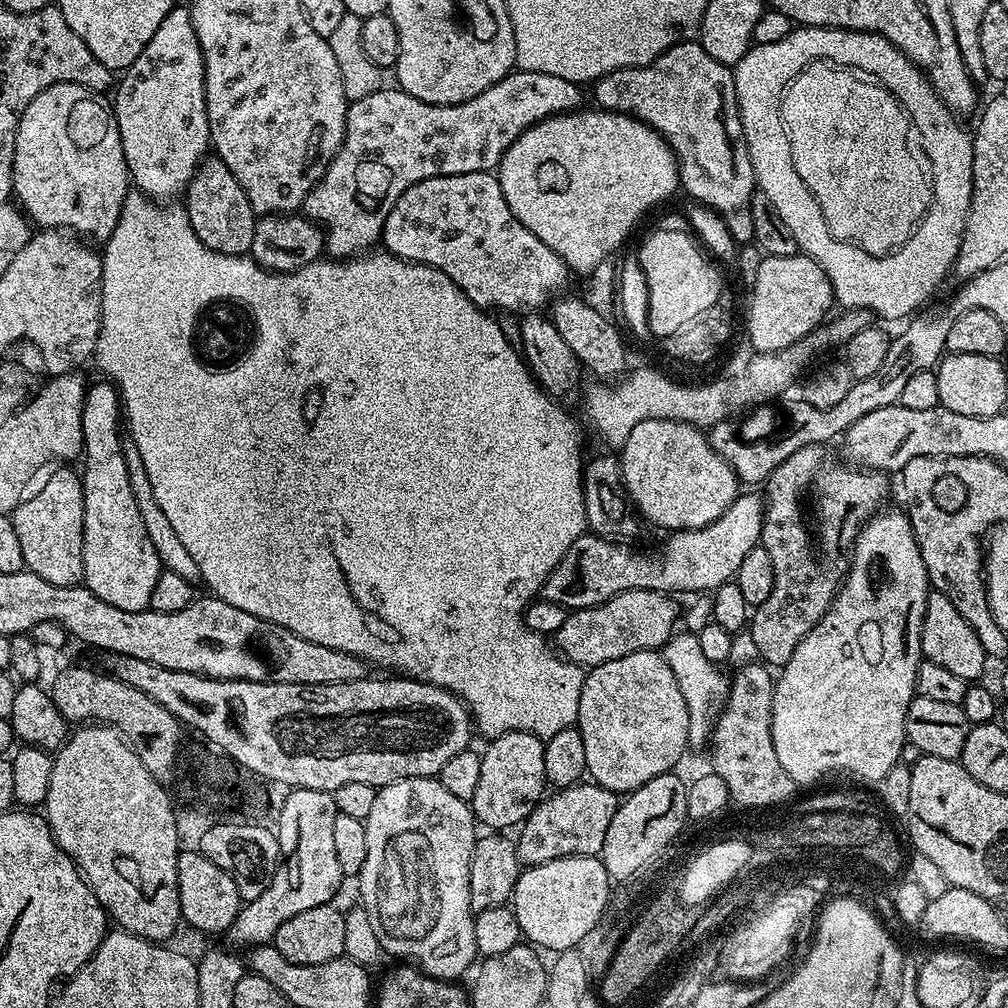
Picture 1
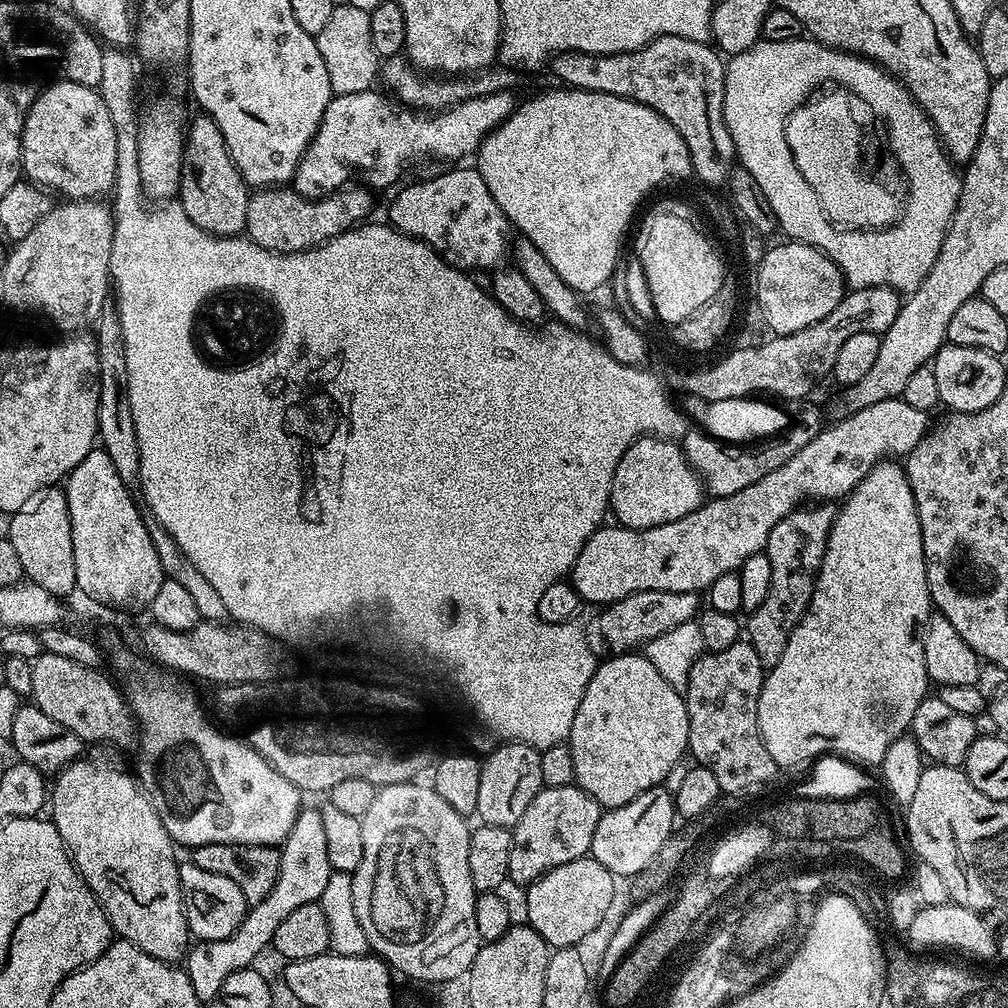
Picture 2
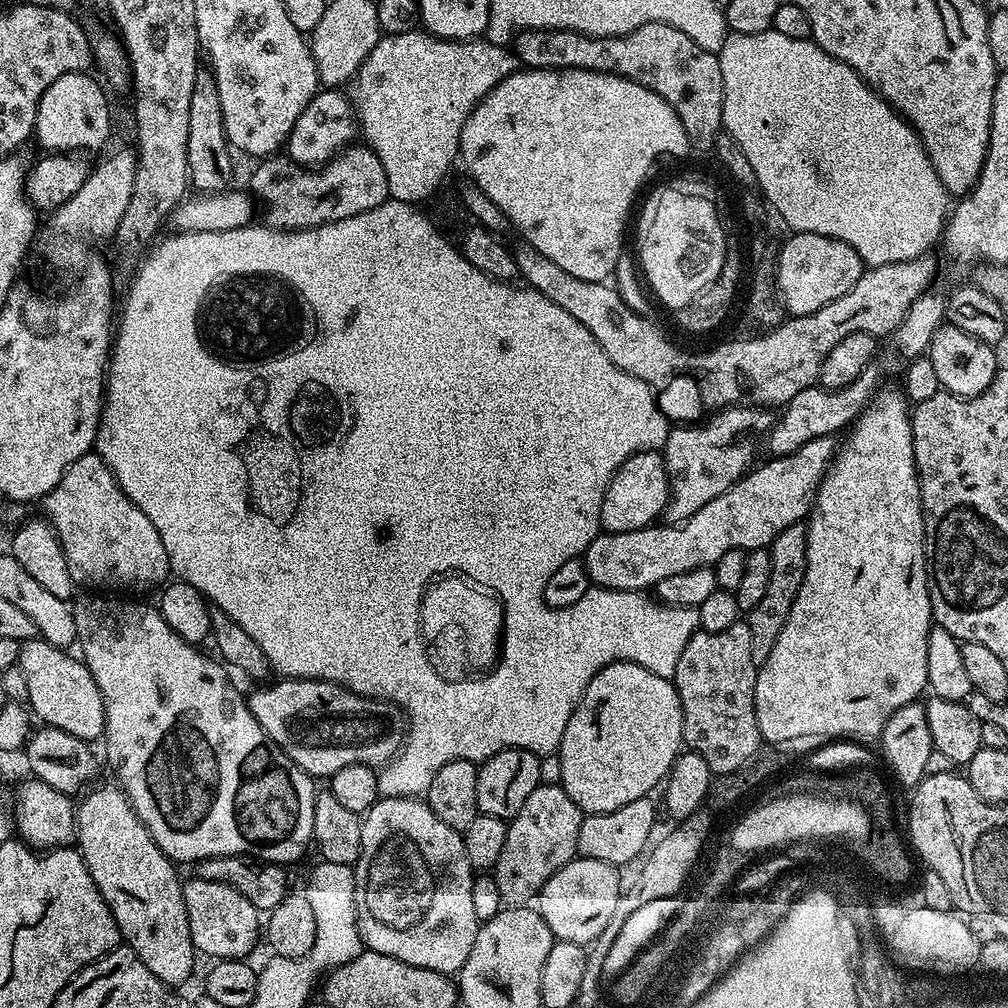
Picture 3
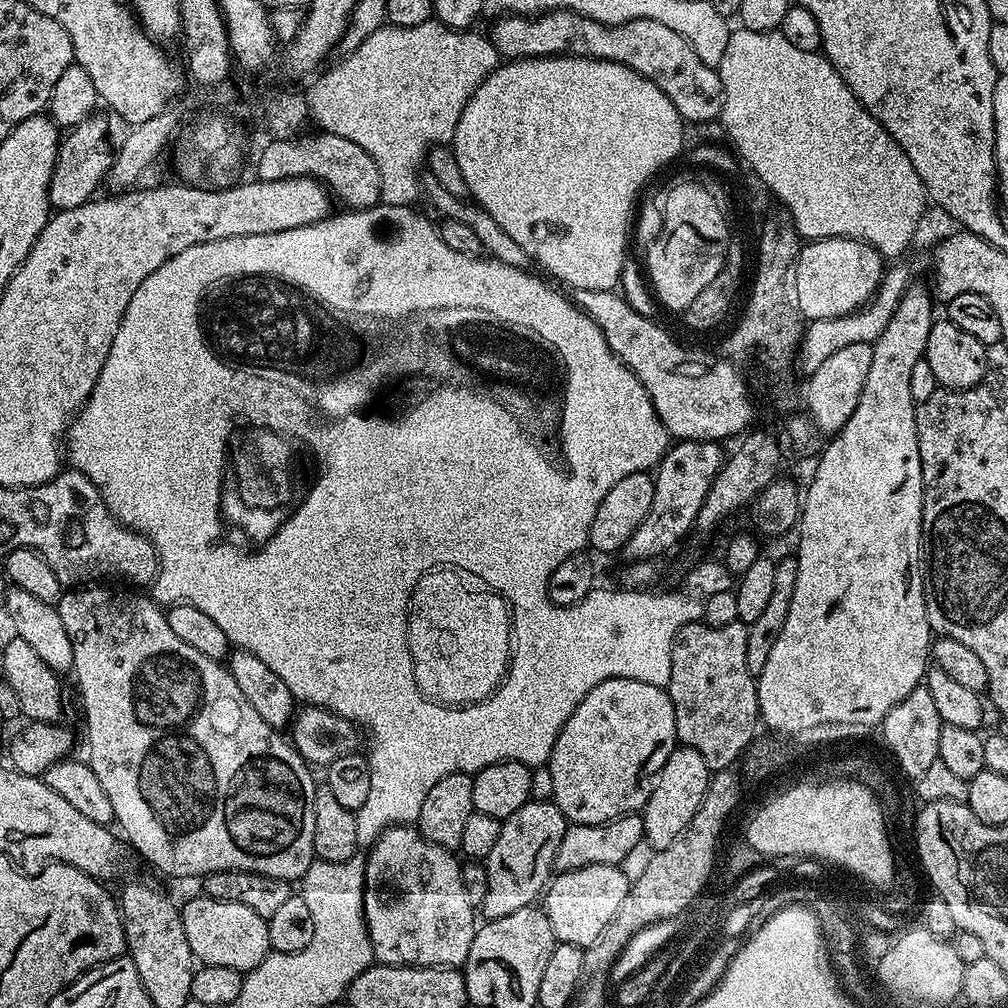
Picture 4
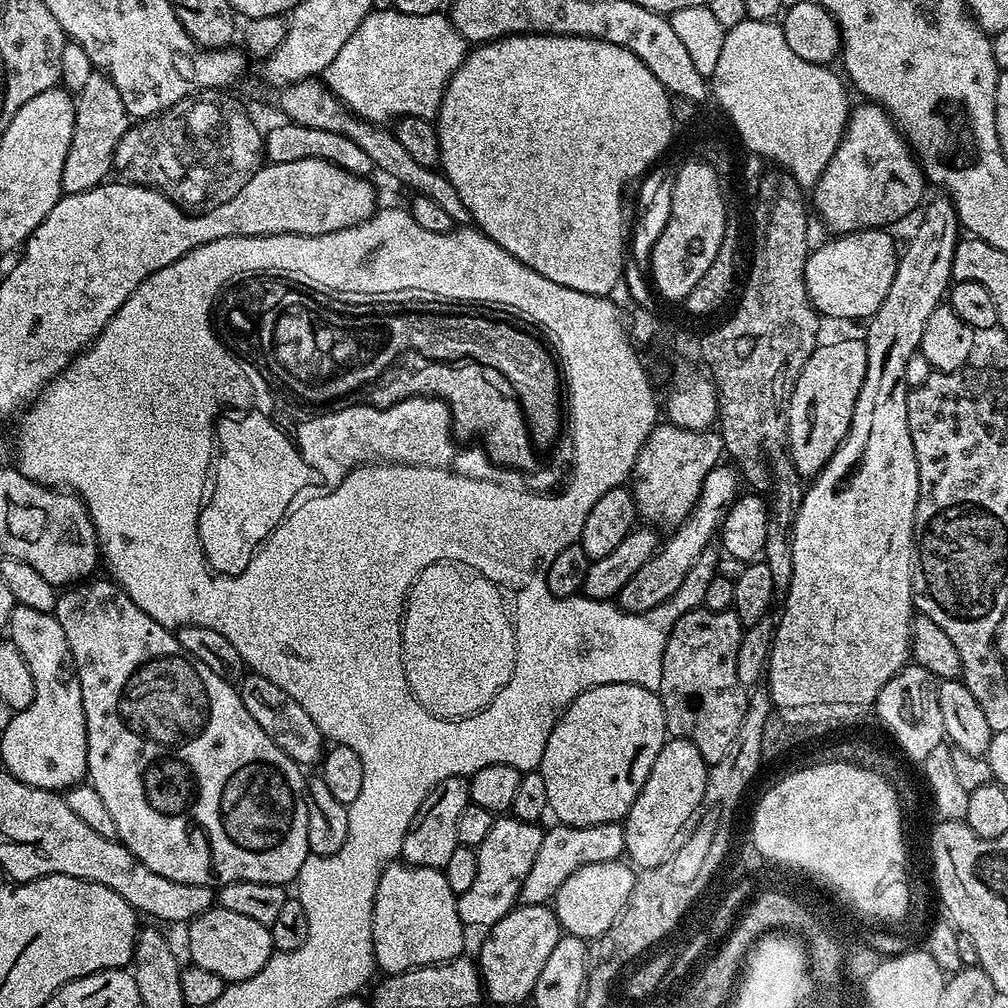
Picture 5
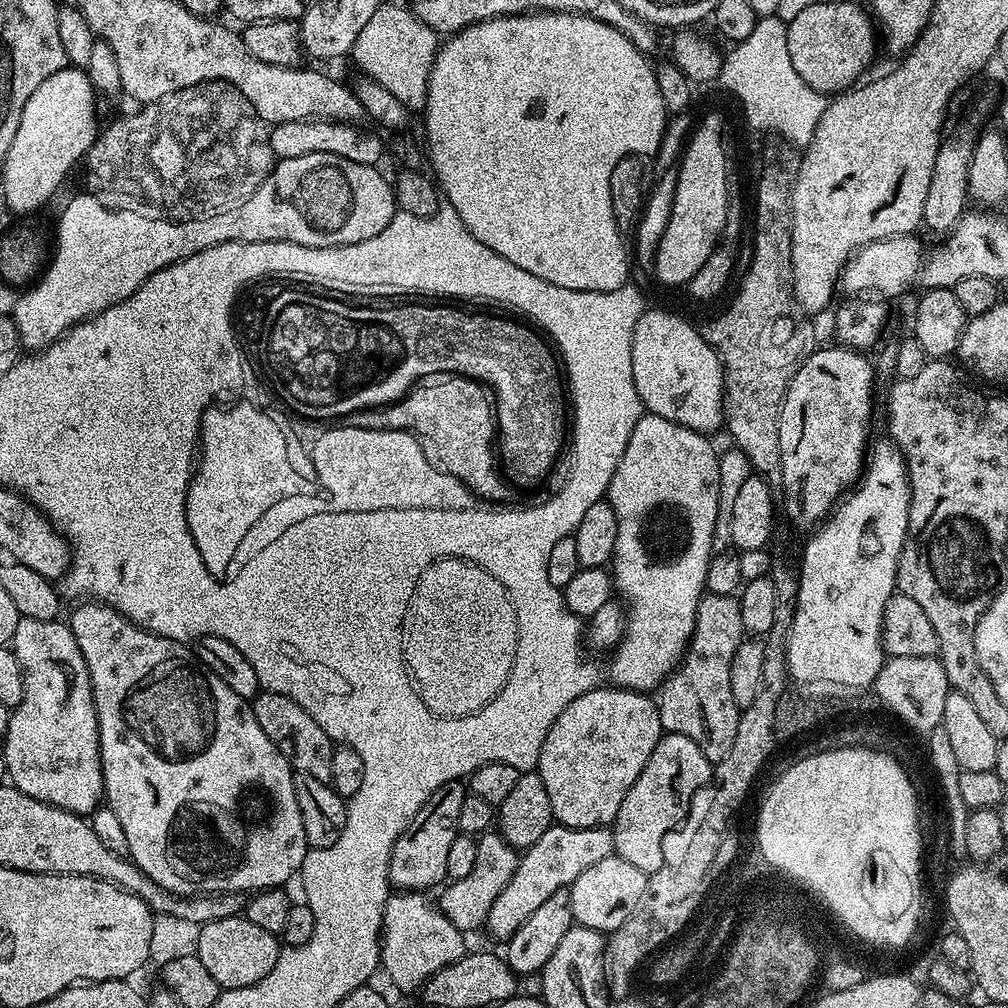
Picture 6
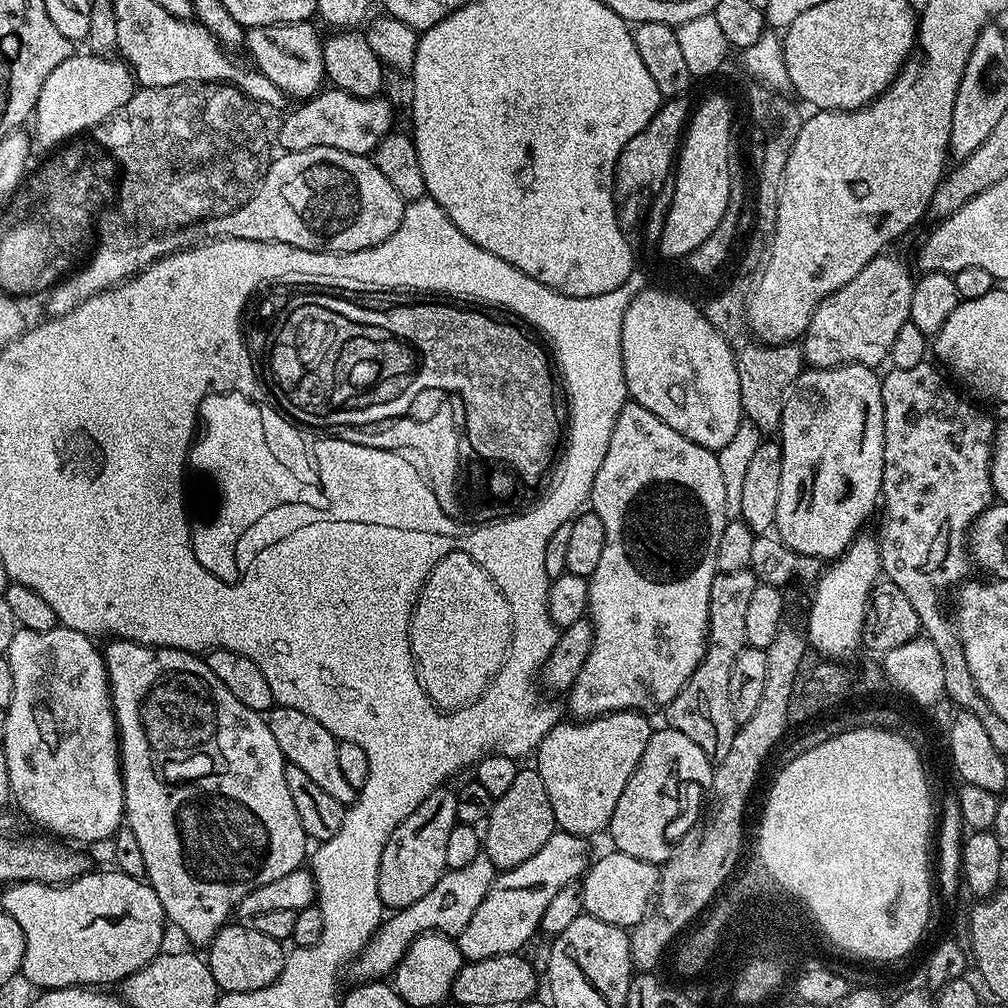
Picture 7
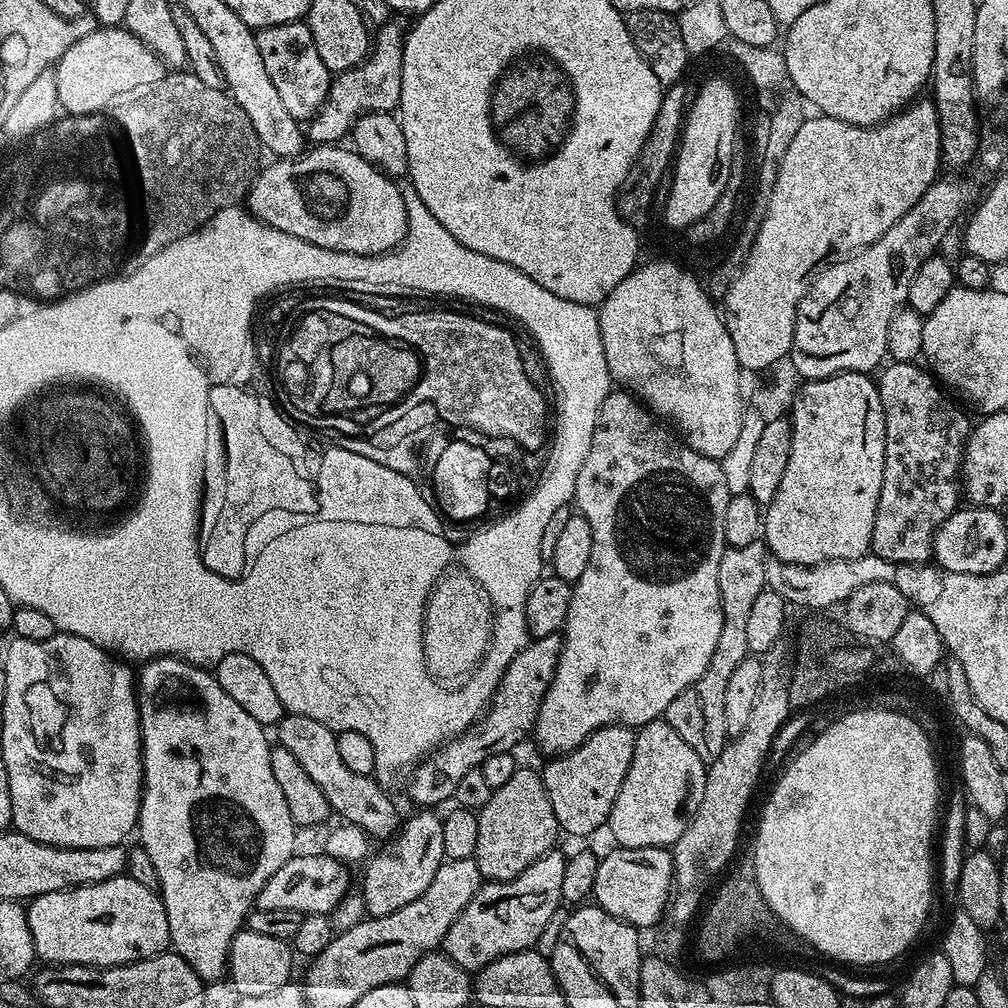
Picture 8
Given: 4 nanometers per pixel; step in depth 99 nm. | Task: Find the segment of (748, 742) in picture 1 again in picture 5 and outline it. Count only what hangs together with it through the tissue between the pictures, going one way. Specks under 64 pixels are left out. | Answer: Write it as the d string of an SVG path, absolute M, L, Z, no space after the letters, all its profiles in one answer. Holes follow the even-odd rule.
M703 606L690 610L674 622L668 635L662 658L662 682L658 695L662 710L666 710L669 737L688 740L702 754L709 766L729 759L733 751L742 718L748 709L749 689L738 678L738 646L744 637L745 625L734 610L715 612Z

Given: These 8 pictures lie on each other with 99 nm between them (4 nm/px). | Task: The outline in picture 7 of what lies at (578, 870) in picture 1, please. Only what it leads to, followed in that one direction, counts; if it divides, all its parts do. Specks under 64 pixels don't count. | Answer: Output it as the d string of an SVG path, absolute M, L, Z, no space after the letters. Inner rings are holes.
M608 850L601 860L591 861L582 877L584 912L594 918L602 918L602 922L630 930L647 914L656 885L660 883L660 871L655 864L630 858L630 854Z

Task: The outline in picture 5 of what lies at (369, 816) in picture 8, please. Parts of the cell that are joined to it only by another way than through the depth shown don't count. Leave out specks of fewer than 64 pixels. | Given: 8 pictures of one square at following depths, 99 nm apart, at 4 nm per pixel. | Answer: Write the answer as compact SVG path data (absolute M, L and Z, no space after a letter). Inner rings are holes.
M248 674L239 681L238 691L242 706L250 710L250 718L254 718L254 722L258 722L258 726L262 726L262 730L266 730L270 738L274 738L278 750L285 752L294 763L301 766L316 766L323 761L326 751L323 734L318 726L314 726L314 718L310 718L310 714L306 714L306 710L302 710L302 706L298 706L298 702L294 702L294 698L286 694L286 690L282 690L282 686L270 682L270 678Z

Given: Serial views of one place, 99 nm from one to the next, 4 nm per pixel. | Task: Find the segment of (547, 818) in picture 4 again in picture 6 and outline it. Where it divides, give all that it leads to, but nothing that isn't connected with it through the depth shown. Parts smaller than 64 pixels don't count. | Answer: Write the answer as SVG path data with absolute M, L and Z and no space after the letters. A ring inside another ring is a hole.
M489 830L476 840L478 846L478 862L474 862L474 870L466 874L466 878L445 883L444 893L438 899L438 907L450 922L454 922L456 929L465 934L471 934L475 928L483 929L488 922L490 906L494 906L494 898L502 894L506 882L514 878L514 870L518 866L520 856L517 849L510 847L504 841L499 831Z

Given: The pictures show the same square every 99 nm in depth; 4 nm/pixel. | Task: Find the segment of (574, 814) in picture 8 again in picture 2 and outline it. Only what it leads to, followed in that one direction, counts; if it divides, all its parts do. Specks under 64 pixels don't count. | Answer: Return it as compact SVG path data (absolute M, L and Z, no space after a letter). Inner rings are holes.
M616 654L605 662L597 663L596 672L590 678L590 686L586 686L586 694L582 694L582 702L578 706L578 714L574 714L574 726L570 726L570 734L567 738L567 746L570 754L574 754L574 781L577 788L581 788L590 798L597 800L601 809L607 810L617 808L642 794L651 788L661 787L665 783L664 779L676 768L676 763L688 752L688 707L684 705L683 695L654 670L654 662L650 662L643 654Z

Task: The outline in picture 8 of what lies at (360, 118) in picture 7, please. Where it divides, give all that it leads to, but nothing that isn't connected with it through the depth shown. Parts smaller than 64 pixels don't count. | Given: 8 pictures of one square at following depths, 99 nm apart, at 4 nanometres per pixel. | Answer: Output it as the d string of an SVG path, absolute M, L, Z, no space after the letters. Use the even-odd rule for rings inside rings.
M384 24L375 29L370 40L368 57L349 72L341 72L328 85L328 96L316 115L306 124L306 136L313 145L332 146L349 135L359 116L368 112L395 113L402 98L402 54L405 29L396 24Z

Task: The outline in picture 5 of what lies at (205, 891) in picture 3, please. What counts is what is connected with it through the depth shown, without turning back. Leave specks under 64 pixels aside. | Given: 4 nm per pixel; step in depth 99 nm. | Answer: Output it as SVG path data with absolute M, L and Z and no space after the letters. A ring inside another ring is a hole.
M213 906L209 912L202 914L197 920L187 925L188 931L188 956L193 965L202 970L210 970L210 974L218 974L225 982L245 980L262 966L272 955L272 930L269 925L262 922L253 922L243 914L234 914L234 910L226 910Z

